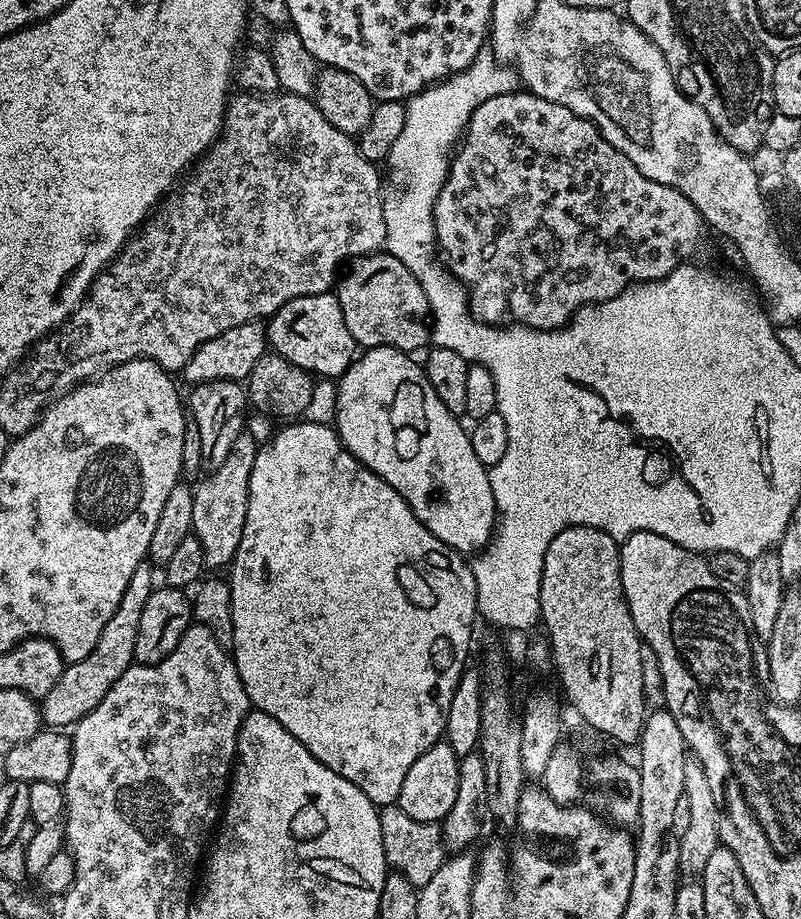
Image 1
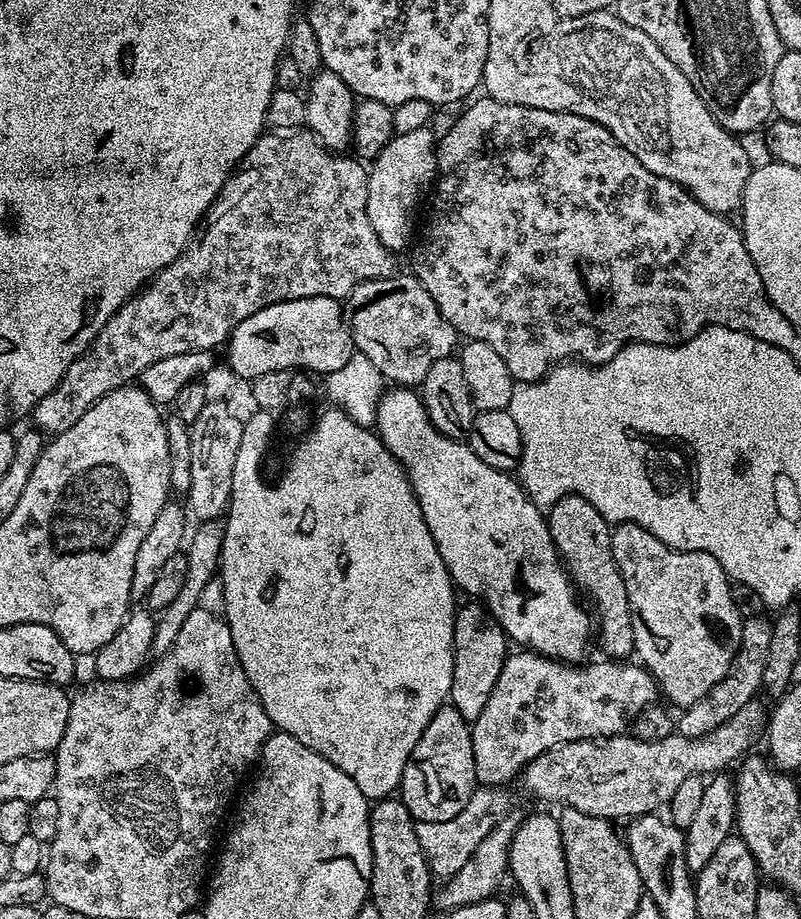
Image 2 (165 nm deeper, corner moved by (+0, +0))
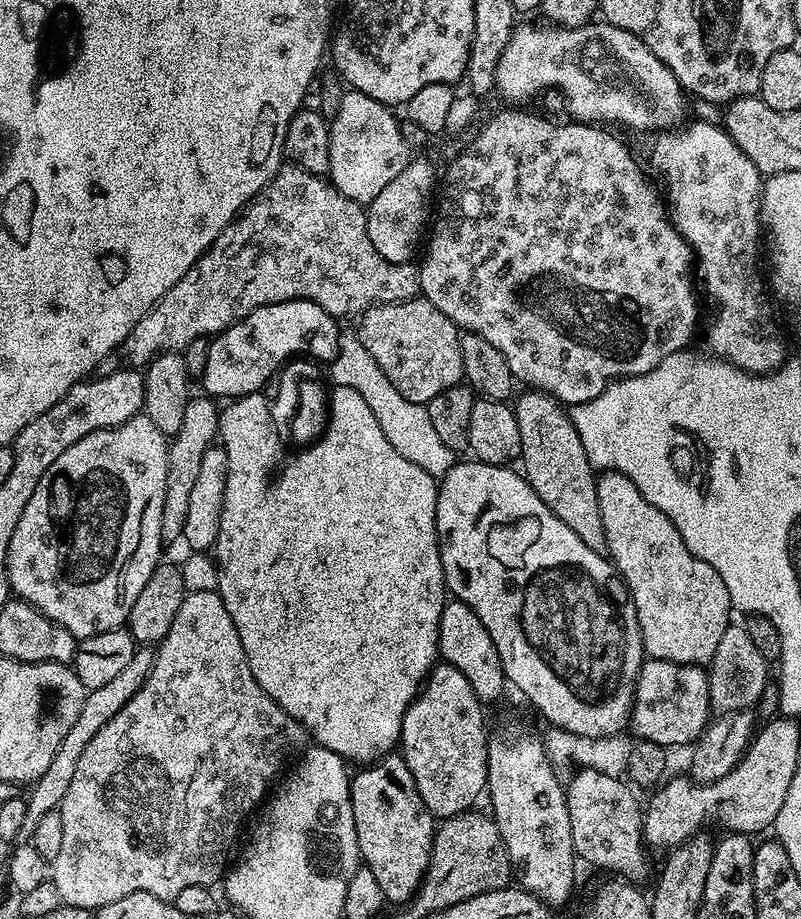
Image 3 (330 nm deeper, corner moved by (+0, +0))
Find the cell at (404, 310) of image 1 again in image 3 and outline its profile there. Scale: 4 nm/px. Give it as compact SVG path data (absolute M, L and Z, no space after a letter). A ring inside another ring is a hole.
M417 298L374 304L359 317L358 335L362 346L378 362L382 374L390 378L394 390L415 404L428 405L442 390L457 387L464 380L461 329L438 306Z

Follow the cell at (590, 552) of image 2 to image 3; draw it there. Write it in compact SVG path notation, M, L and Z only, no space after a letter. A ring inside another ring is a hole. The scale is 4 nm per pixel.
M524 390L514 400L514 411L518 430L522 438L520 460L522 475L533 490L542 498L542 502L554 515L590 550L603 553L608 547L606 532L602 530L602 514L598 511L598 494L596 493L596 477L592 464L586 458L586 450L582 446L582 438L578 438L578 430L573 426L570 412L565 405L554 397L539 390Z

